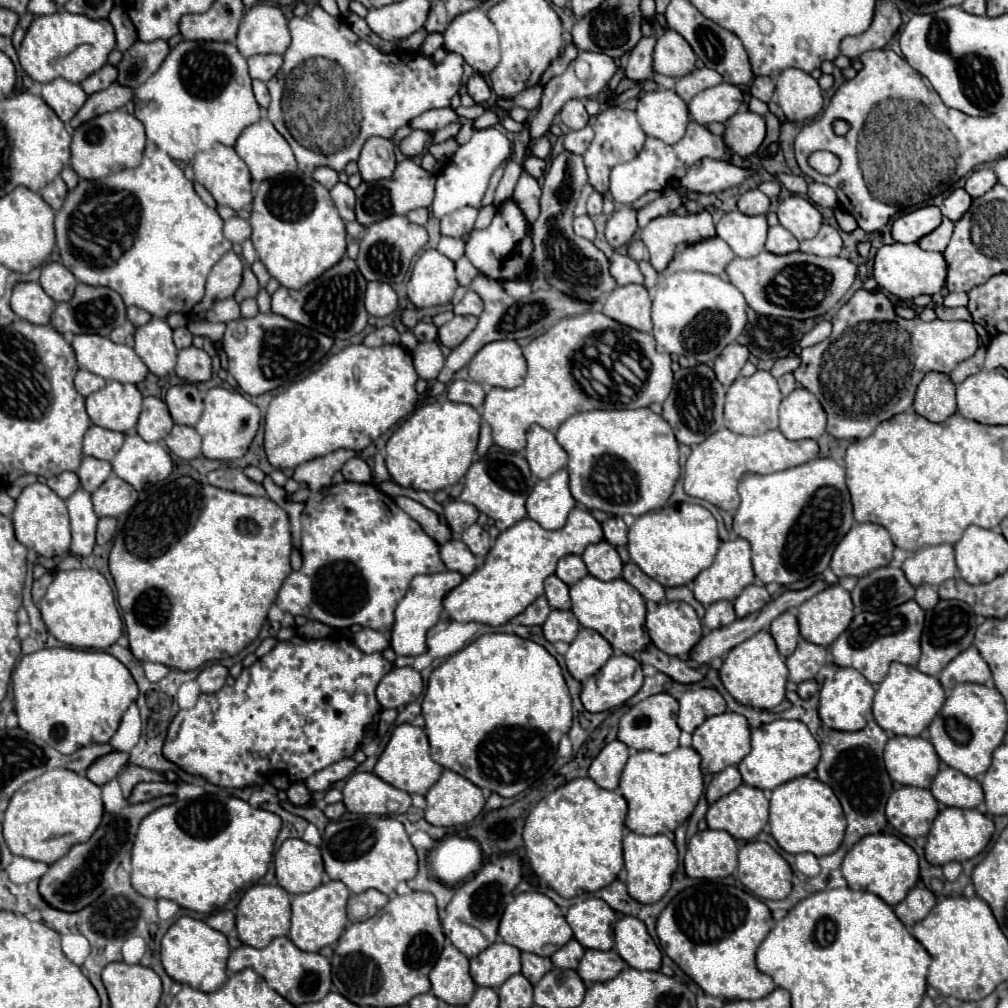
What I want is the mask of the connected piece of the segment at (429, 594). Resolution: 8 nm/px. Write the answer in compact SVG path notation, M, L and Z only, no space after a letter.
M438 572L438 574L414 576L414 580L410 582L410 590L398 602L396 622L390 632L390 648L397 656L418 656L426 652L426 632L438 622L438 616L442 610L442 596L450 588L454 588L458 582L462 582L462 576L458 572Z

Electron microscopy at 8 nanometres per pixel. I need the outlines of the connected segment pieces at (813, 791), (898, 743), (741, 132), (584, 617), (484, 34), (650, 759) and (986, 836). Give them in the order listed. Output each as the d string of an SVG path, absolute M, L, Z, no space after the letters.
M800 776L780 784L770 798L770 834L790 854L812 852L826 856L838 850L846 832L846 818L832 788L818 778Z
M892 736L884 748L884 764L892 780L918 788L930 788L940 770L934 746L920 736Z
M750 110L734 114L732 120L728 120L724 126L726 126L722 136L724 144L736 154L740 154L742 158L748 158L750 154L754 154L766 134L764 118Z
M586 574L582 580L570 586L570 598L572 598L572 612L578 618L578 622L584 628L592 628L598 634L602 634L612 648L622 650L624 654L642 652L648 644L646 630L644 630L644 618L646 618L646 602L642 594L632 588L626 580L616 578L610 582L602 582L590 574Z
M478 8L458 14L450 22L444 30L444 48L462 54L478 74L490 74L500 60L496 28Z
M678 746L674 752L668 754L640 750L628 758L622 770L620 792L628 802L626 826L632 832L644 836L674 832L692 814L698 798L704 792L700 754L694 748L682 748L682 746Z
M944 808L934 824L932 830L926 836L926 860L930 864L946 864L946 862L964 862L974 856L978 856L990 842L994 834L994 822L986 816L980 814L978 810L964 810L964 808Z

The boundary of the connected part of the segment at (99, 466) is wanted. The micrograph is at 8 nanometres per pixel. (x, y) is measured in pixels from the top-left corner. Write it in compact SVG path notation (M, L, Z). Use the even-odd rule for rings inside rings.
M84 456L76 474L80 478L82 488L86 488L88 492L94 492L112 474L112 466L106 460Z

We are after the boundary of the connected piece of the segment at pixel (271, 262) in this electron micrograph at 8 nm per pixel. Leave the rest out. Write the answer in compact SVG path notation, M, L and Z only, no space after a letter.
M302 172L264 180L254 198L250 224L252 224L252 242L256 248L258 260L268 268L270 276L276 278L284 288L306 286L310 280L316 280L322 272L338 264L338 260L342 260L342 256L346 254L344 220L338 216L338 210L330 200L330 192L312 176L306 176Z

